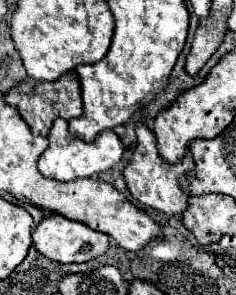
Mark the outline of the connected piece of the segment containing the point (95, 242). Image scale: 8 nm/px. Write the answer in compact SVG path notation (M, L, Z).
M51 214L37 224L33 232L33 246L49 260L55 260L61 264L71 264L71 262L79 264L105 254L105 250L109 248L109 236L103 232L95 232L89 226L83 226L81 222L69 220L63 214Z

